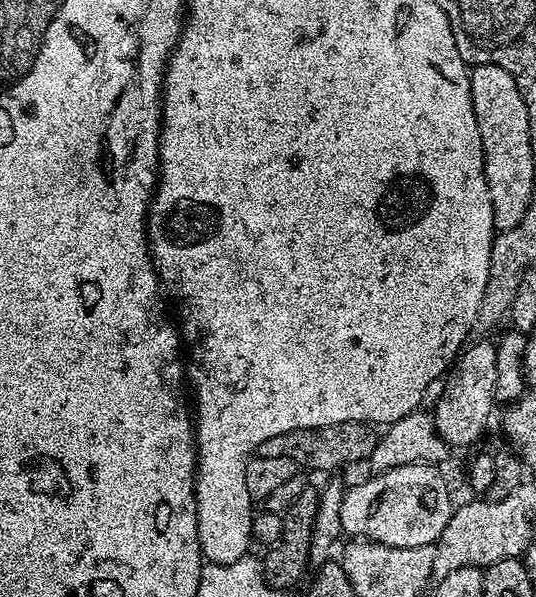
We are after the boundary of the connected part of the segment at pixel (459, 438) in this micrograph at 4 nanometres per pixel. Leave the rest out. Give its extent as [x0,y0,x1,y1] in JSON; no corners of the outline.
[434,342,498,448]

